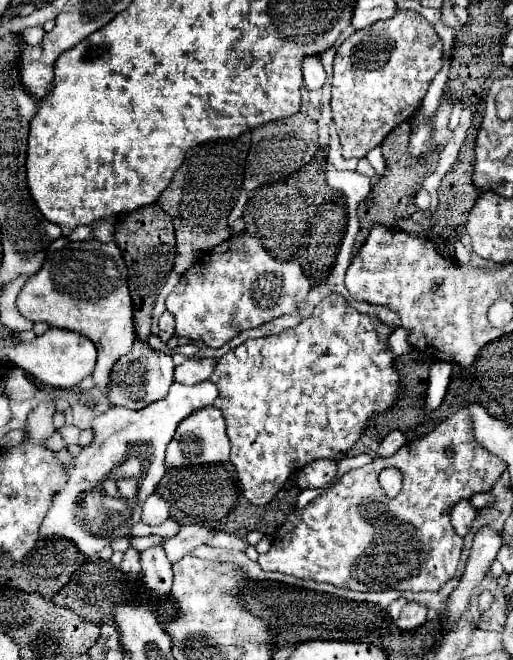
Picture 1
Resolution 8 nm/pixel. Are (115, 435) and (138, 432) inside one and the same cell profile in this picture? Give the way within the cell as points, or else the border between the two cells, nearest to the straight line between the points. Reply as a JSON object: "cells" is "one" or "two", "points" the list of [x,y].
{"cells":"one","points":[[126,433]]}

